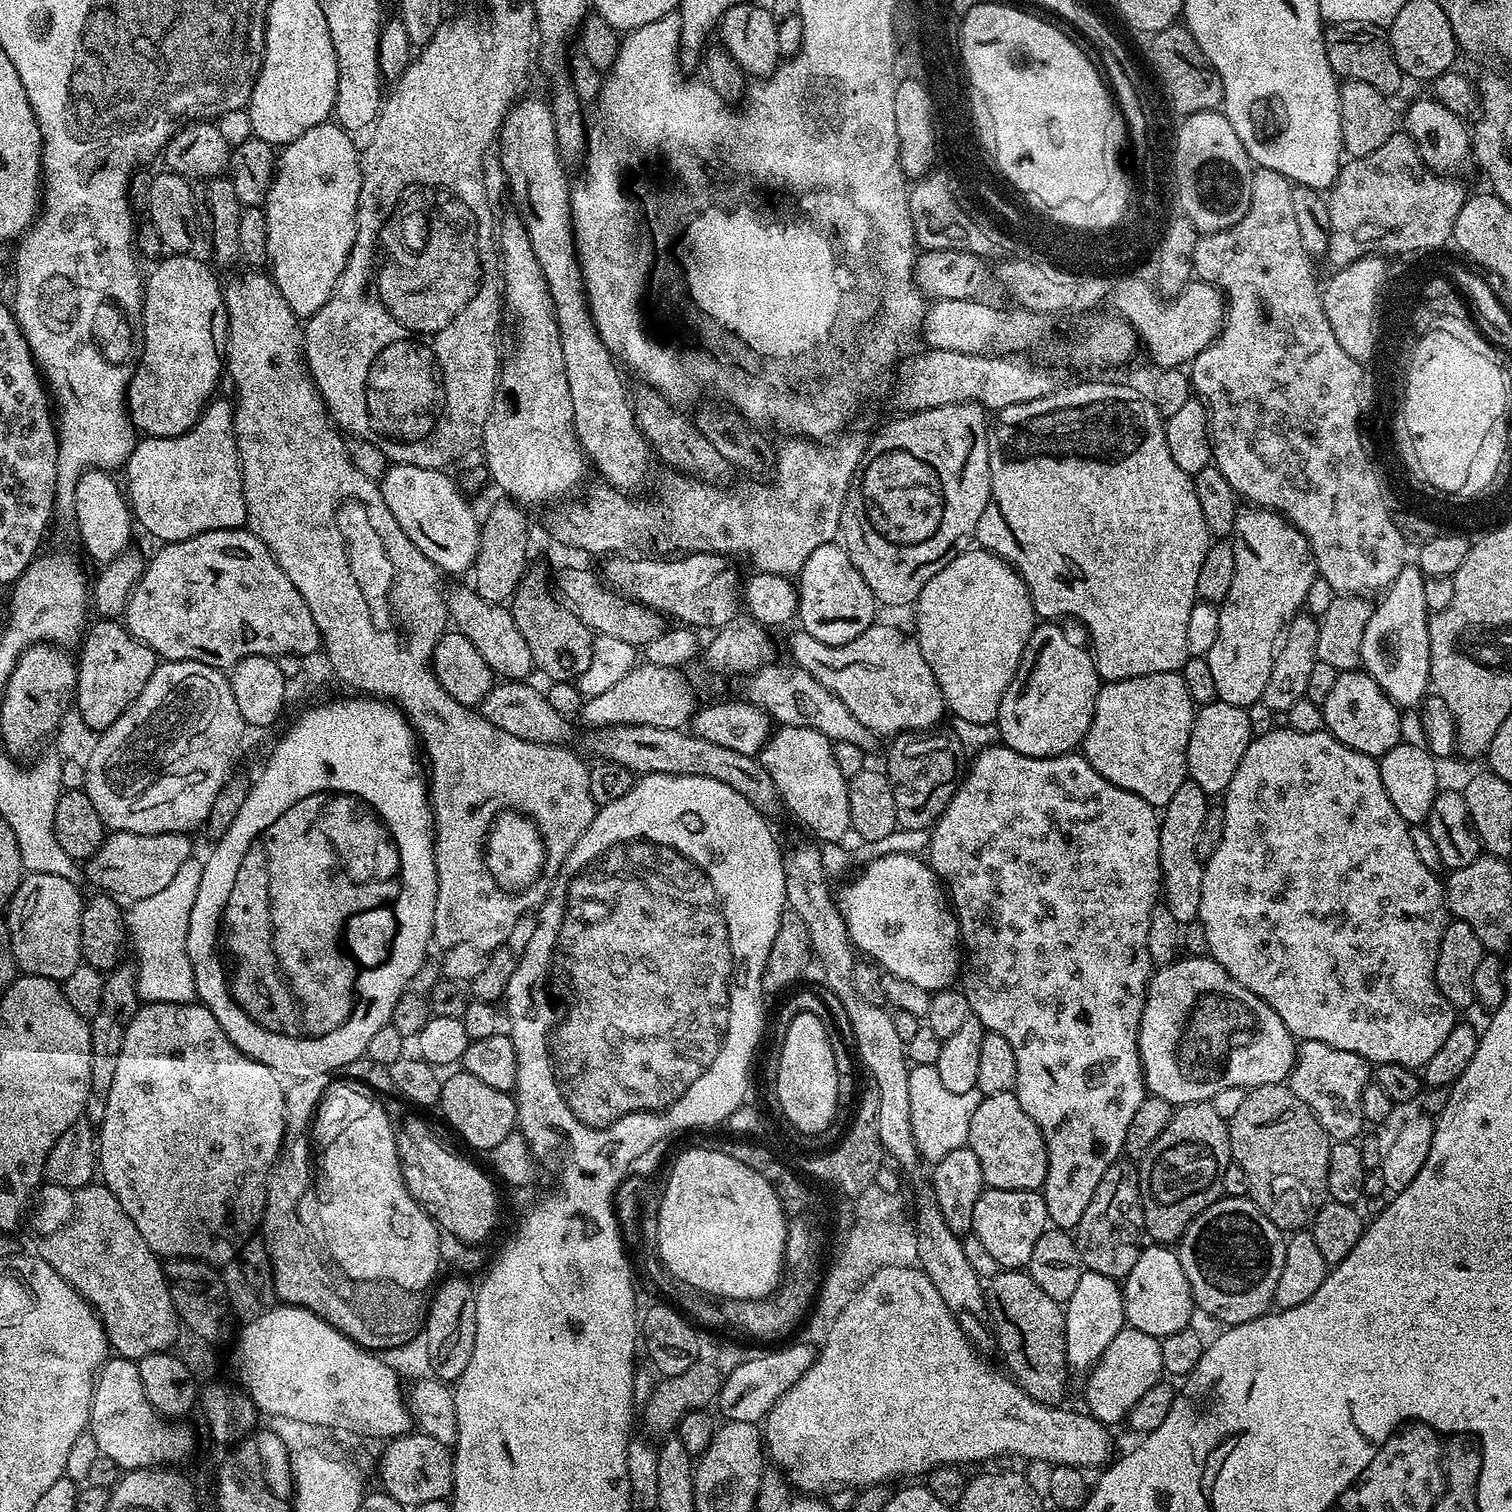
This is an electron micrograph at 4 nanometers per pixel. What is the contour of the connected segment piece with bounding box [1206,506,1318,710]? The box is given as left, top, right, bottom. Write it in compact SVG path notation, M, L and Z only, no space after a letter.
M1248 506L1245 509L1245 512L1243 509L1236 513L1234 539L1231 541L1234 550L1234 582L1230 582L1230 590L1223 593L1221 600L1224 601L1219 601L1218 638L1214 638L1214 646L1210 646L1206 659L1218 699L1246 710L1250 705L1263 701L1278 641L1289 621L1303 609L1300 607L1312 583L1317 583L1318 573L1310 542L1285 516L1271 508Z

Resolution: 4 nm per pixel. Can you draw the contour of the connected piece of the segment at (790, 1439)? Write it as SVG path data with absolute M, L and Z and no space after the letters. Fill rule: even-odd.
M892 1266L878 1270L848 1299L838 1318L834 1318L834 1326L830 1326L830 1334L826 1334L823 1344L819 1345L816 1360L808 1367L806 1374L802 1374L802 1378L794 1382L790 1390L786 1390L786 1394L782 1394L774 1402L774 1406L764 1417L762 1444L766 1449L767 1459L784 1471L789 1484L800 1494L820 1494L823 1488L831 1489L833 1486L863 1490L872 1484L896 1480L899 1476L923 1477L932 1469L947 1464L980 1464L983 1460L992 1460L995 1456L1006 1455L1007 1452L1012 1456L1021 1456L1024 1460L1041 1460L1042 1463L1048 1464L1047 1466L1065 1464L1081 1470L1096 1467L1099 1469L1109 1463L1113 1455L1112 1440L1108 1437L1109 1429L1105 1425L1087 1411L1071 1412L1068 1406L1043 1404L1030 1398L1030 1394L1023 1392L1011 1375L1005 1374L999 1367L996 1369L994 1365L987 1364L979 1355L983 1356L976 1345L969 1342L967 1334L960 1329L960 1324L954 1318L954 1314L950 1314L946 1302L942 1302L942 1294L934 1290L934 1282L930 1282L930 1278L926 1278L926 1274L919 1267Z

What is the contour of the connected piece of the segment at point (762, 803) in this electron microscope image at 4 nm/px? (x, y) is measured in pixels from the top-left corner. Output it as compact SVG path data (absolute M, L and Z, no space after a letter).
M626 726L610 728L595 733L597 757L605 761L626 766L633 774L678 774L679 776L705 776L718 782L726 782L730 790L742 794L766 818L781 811L782 801L770 774L759 759L746 754L737 754L727 746L706 742L701 736L679 728L662 726Z

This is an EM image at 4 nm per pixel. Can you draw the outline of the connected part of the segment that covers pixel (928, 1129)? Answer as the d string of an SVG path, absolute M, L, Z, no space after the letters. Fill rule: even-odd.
M913 1065L909 1069L911 1129L915 1144L923 1161L935 1164L950 1154L951 1150L965 1147L969 1136L970 1120L981 1104L983 1096L977 1089L966 1094L954 1094L939 1079L935 1065Z

